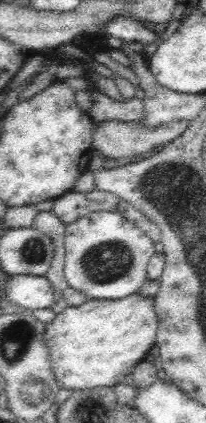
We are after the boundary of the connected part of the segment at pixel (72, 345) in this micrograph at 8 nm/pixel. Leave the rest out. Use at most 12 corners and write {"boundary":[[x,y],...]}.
{"boundary":[[139,291],[67,307],[45,325],[62,388],[107,388],[156,343]]}

